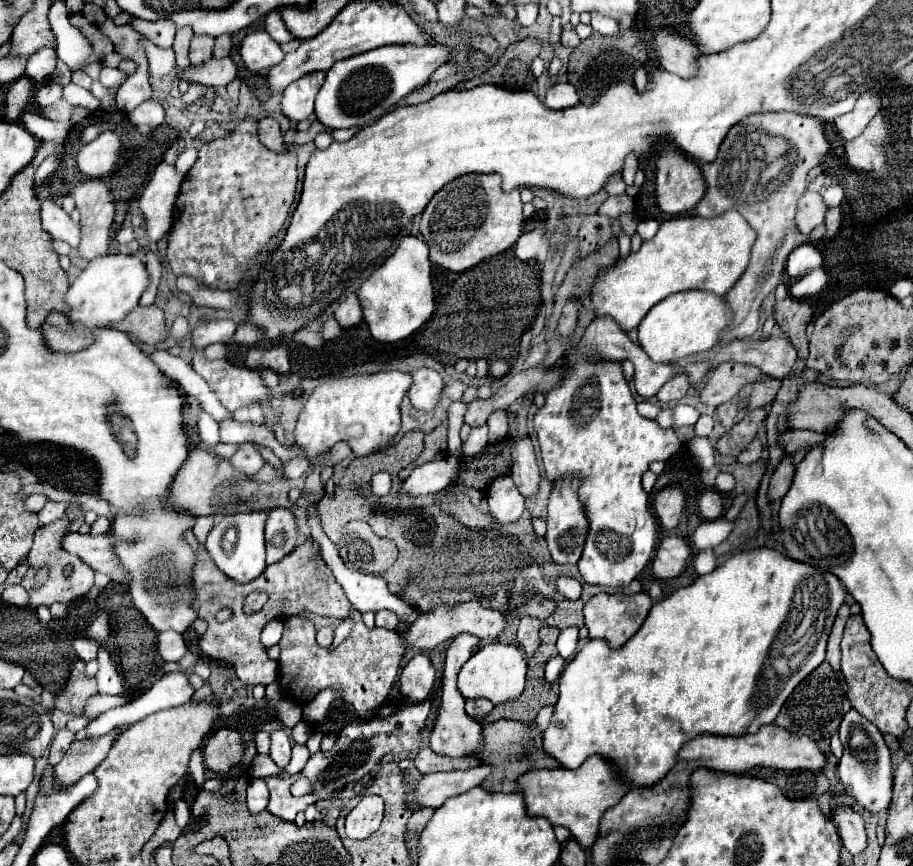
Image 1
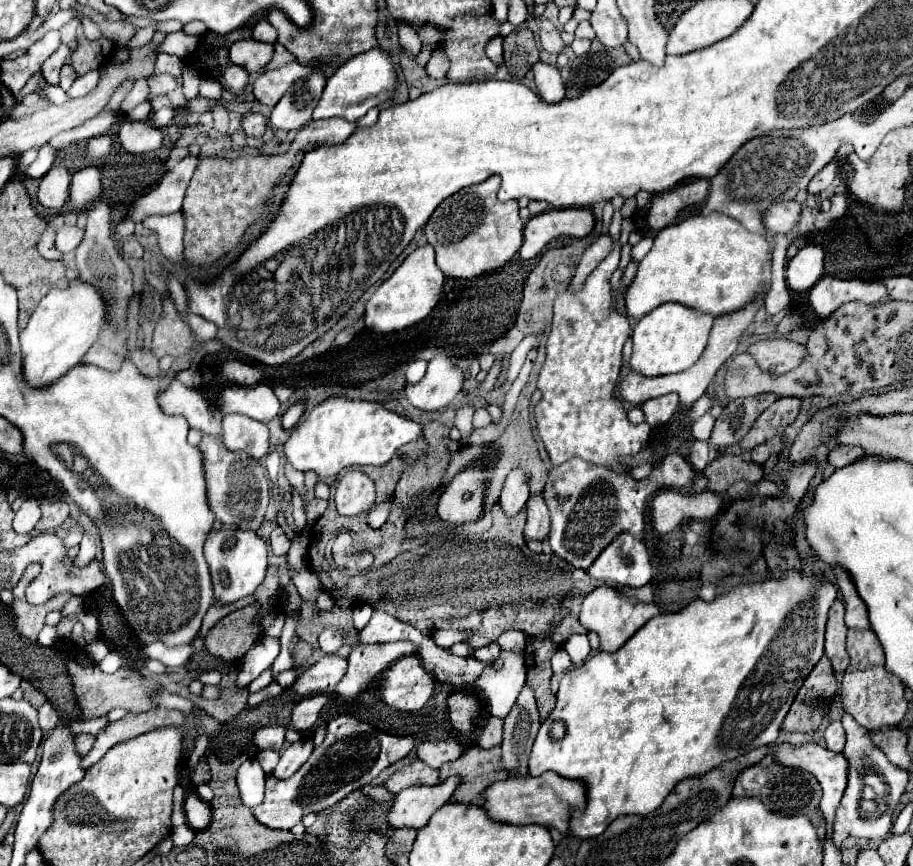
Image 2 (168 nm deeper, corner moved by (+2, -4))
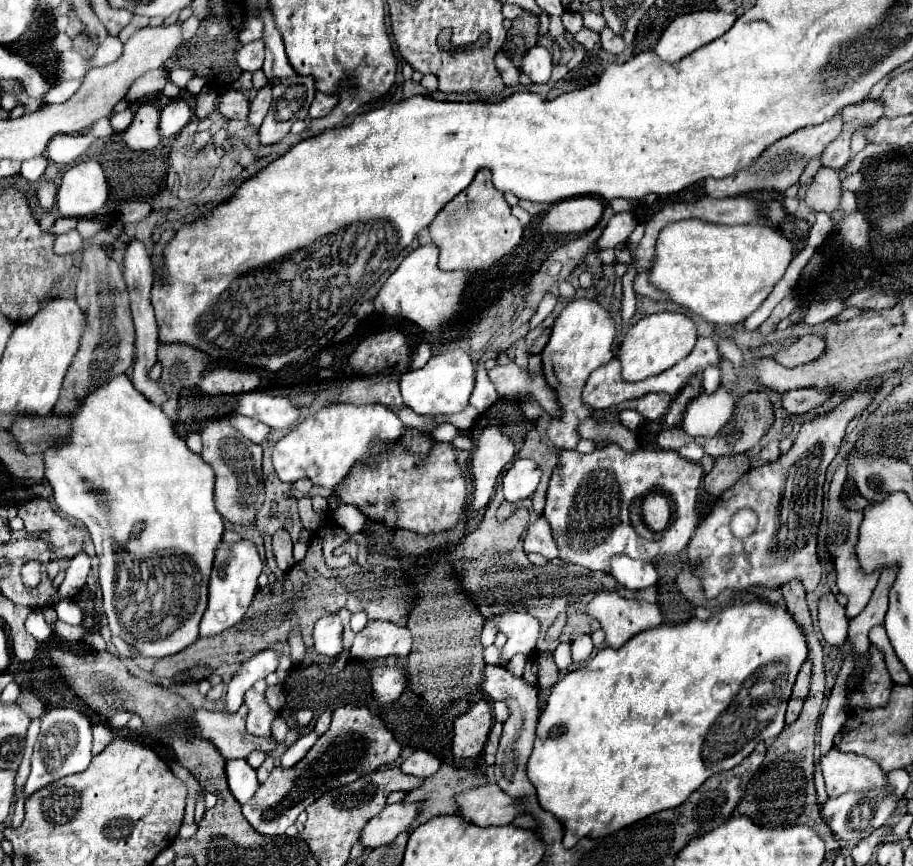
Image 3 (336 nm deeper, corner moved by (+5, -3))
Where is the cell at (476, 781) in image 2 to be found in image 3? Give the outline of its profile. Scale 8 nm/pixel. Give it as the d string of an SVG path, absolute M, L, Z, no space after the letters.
M441 764L441 768L423 780L423 784L417 790L407 792L403 798L405 804L419 804L419 814L415 822L407 828L411 834L419 824L445 814L455 814L457 806L453 804L453 798L459 792L465 792L469 788L475 788L479 784L485 784L485 776L479 768L467 770L467 768L455 768L449 764Z

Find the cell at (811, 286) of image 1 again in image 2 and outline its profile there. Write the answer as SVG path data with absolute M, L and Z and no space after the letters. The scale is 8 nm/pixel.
M824 275L812 289L810 289L810 305L820 317L828 317L836 307L848 301L888 301L888 291L882 283L864 283L858 279L844 281L836 277Z

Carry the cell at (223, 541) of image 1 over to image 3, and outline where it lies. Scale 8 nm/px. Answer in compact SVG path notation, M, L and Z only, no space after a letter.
M241 540L237 544L221 542L215 554L213 574L209 580L209 604L201 620L201 638L221 634L223 630L235 626L243 618L257 592L257 578L261 574L261 568L263 562L251 540Z

